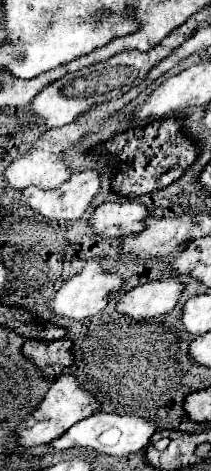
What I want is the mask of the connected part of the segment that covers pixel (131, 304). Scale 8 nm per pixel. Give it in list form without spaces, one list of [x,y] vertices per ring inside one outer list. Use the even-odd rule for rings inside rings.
[[[178,277],[150,281],[126,291],[116,303],[116,309],[132,319],[160,317],[176,307],[184,287]]]

